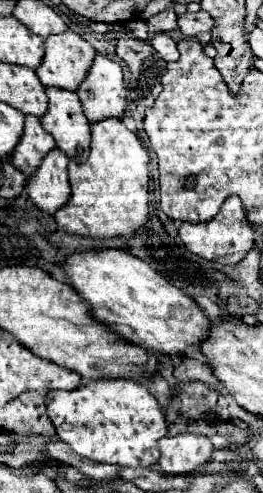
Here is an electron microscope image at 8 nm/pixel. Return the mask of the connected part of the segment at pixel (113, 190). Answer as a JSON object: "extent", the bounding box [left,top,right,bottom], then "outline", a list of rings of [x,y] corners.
{"extent":[56,117,148,237],"outline":[[[106,117],[102,121],[90,123],[92,143],[86,161],[76,161],[70,157],[68,179],[72,187],[72,195],[68,203],[56,211],[56,223],[70,233],[88,235],[88,237],[118,237],[132,235],[138,227],[148,221],[148,151],[142,147],[140,139],[126,129],[120,117]]]}

